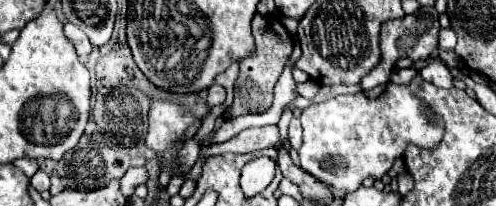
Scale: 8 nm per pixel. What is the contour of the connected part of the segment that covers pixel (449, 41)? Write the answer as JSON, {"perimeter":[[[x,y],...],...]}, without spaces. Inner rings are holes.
{"perimeter":[[[440,29],[440,47],[454,49],[456,47],[456,33],[452,29]]]}

